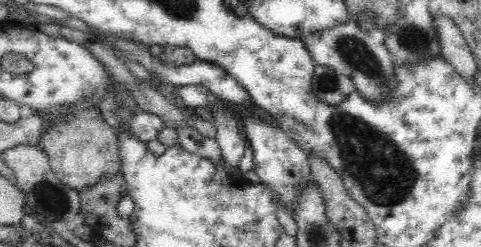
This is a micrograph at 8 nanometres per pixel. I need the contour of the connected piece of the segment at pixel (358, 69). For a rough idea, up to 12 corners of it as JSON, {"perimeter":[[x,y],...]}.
{"perimeter":[[349,24],[311,34],[315,64],[372,104],[395,98],[392,56]]}

